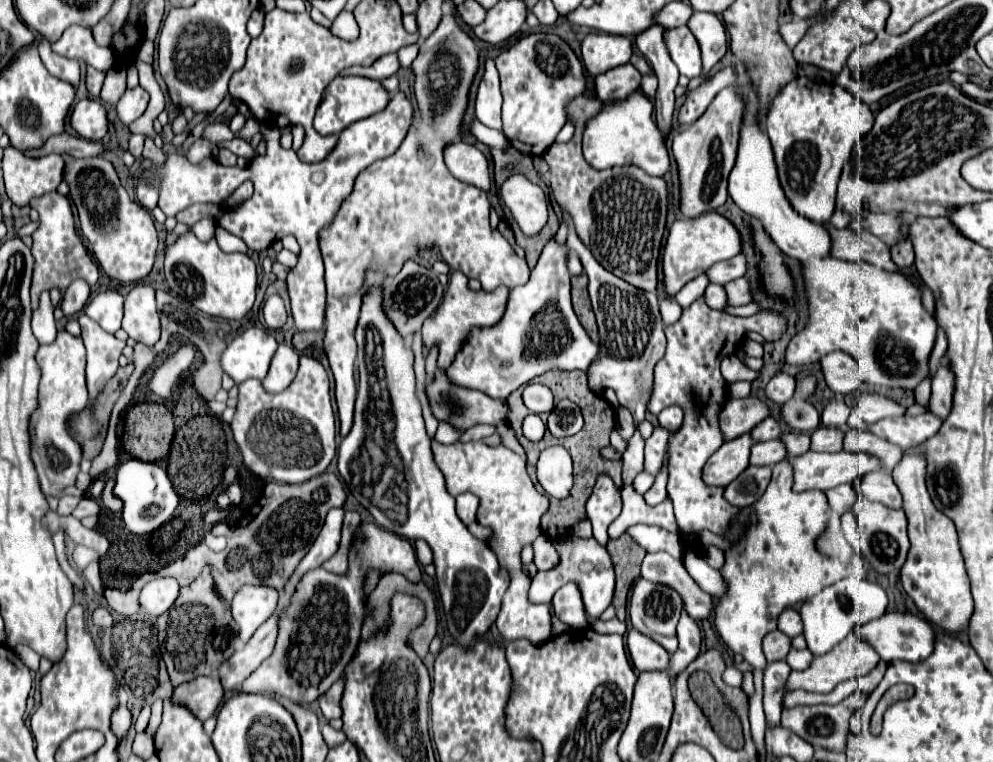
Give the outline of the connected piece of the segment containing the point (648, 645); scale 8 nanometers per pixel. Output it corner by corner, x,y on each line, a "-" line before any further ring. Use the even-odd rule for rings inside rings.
636,629
628,631
628,653
634,667
642,671
666,671
670,663
670,653
656,641
640,635

